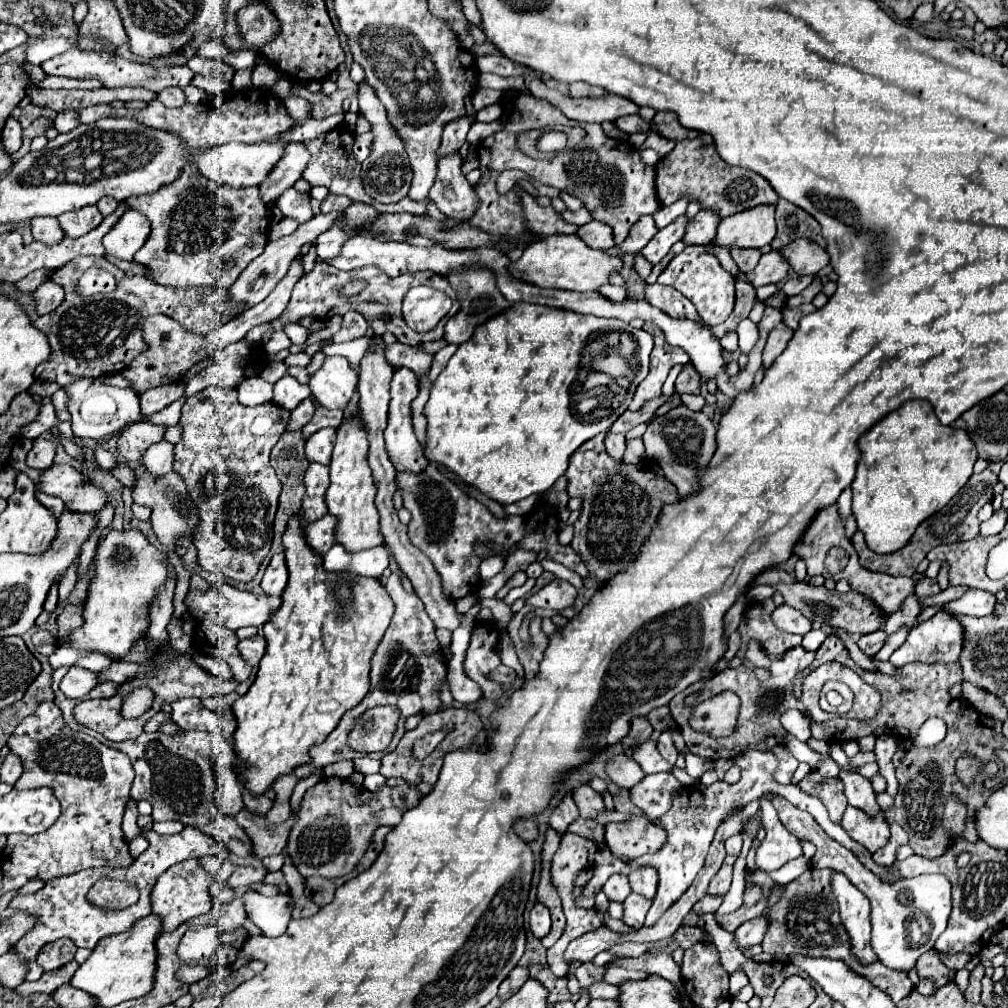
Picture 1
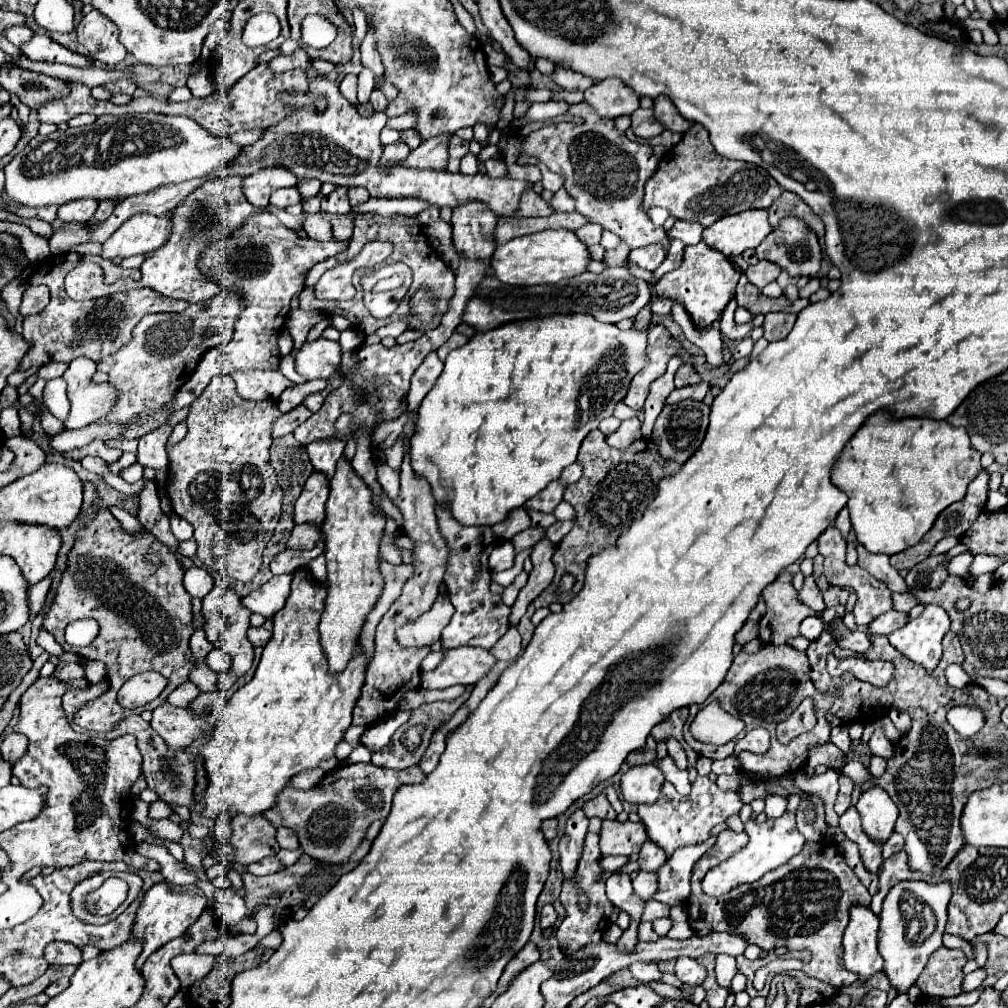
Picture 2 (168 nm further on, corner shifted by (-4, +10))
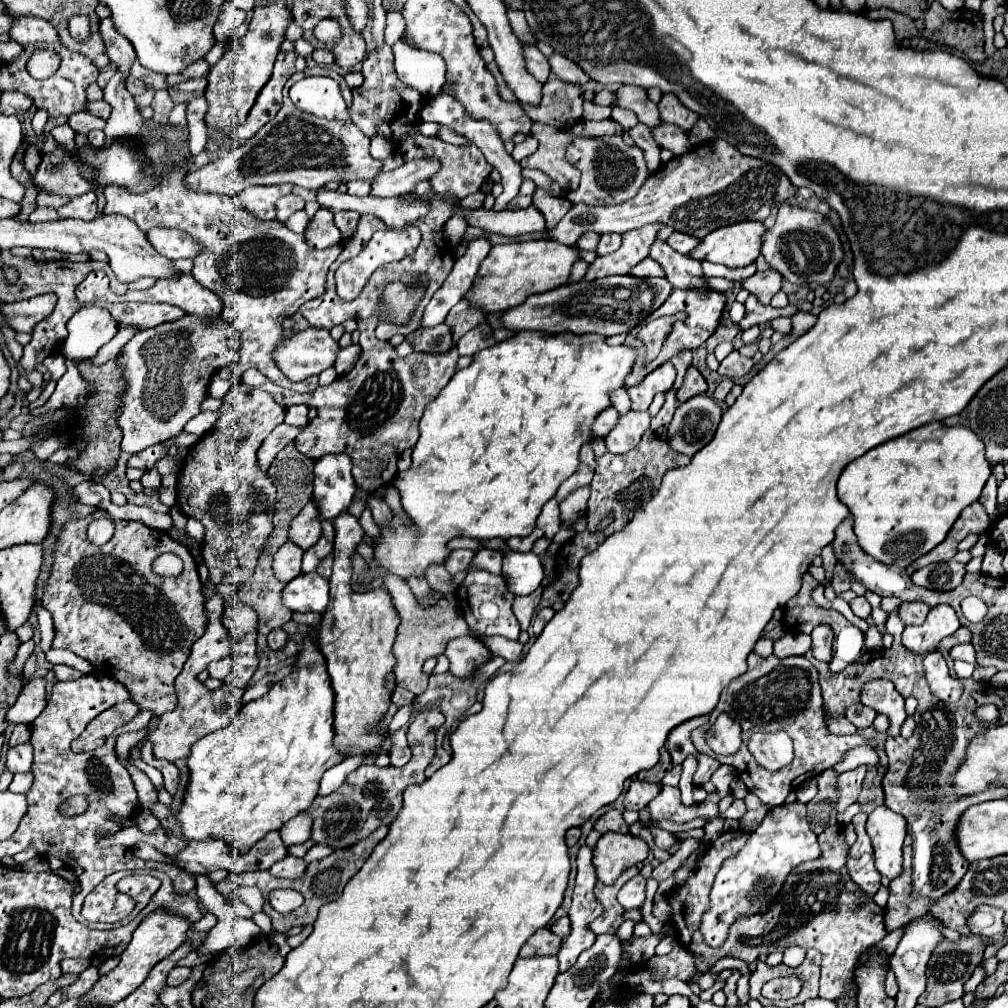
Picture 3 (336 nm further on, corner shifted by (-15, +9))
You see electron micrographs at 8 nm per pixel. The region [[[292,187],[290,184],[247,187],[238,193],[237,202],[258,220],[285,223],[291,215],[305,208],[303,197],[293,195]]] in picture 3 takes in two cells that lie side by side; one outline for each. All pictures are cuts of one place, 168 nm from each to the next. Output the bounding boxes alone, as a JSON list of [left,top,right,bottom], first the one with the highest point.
[[237,184,292,220],[275,192,305,223]]

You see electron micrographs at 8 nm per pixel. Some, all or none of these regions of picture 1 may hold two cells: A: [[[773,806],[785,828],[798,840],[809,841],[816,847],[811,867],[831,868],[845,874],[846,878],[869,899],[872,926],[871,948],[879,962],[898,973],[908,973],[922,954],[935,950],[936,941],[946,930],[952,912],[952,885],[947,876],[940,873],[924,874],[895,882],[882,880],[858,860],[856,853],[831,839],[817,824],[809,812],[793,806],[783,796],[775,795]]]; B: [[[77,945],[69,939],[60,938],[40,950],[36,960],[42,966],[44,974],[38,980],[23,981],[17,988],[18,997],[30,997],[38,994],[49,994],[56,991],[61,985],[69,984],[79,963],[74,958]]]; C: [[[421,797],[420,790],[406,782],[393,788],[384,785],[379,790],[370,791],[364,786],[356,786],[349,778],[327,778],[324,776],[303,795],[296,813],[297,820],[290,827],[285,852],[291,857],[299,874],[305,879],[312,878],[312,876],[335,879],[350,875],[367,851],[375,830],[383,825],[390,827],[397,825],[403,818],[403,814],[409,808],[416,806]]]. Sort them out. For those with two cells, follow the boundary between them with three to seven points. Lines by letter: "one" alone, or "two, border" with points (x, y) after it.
A: one
B: two, border (73, 960), (55, 969), (44, 971)
C: one

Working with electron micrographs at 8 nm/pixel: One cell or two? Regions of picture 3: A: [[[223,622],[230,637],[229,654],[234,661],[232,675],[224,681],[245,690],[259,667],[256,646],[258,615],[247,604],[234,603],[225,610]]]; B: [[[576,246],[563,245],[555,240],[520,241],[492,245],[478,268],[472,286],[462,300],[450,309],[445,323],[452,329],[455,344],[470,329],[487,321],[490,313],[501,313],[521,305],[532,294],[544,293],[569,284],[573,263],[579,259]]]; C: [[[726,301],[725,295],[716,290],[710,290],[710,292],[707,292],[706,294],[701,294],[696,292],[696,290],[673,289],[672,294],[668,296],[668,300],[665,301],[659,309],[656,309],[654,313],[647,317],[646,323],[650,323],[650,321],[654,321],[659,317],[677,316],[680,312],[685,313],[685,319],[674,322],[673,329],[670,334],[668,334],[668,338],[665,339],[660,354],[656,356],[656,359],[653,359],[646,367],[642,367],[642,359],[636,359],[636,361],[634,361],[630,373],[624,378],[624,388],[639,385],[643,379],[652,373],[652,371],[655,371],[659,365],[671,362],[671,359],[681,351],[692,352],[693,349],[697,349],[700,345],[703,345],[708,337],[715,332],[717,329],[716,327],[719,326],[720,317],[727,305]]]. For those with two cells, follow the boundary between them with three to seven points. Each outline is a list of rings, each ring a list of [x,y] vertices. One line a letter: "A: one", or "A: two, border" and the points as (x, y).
A: one
B: two, border (462, 298), (474, 308), (486, 316)
C: one

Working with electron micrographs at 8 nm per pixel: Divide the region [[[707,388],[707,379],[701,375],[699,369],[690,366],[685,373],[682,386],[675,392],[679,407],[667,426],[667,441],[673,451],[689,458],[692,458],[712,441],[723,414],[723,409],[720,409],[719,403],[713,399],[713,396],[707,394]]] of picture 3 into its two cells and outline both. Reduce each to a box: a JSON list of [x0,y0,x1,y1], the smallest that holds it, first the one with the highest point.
[[675,366,707,403],[667,394,723,458]]

